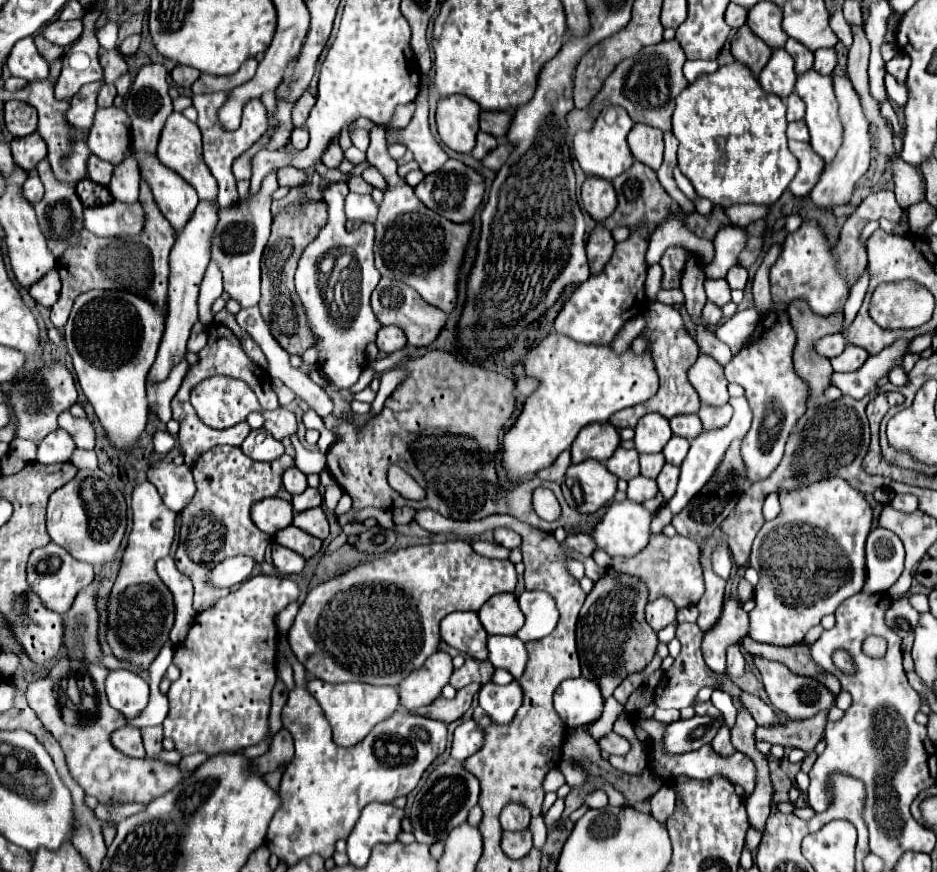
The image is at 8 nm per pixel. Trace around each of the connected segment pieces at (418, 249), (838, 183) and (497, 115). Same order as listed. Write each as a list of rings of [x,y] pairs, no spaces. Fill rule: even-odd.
[[[376,125],[370,131],[370,147],[366,151],[368,163],[374,165],[386,179],[384,199],[380,203],[380,213],[374,223],[376,269],[382,277],[402,281],[416,289],[426,303],[442,309],[444,313],[452,313],[458,301],[456,283],[470,241],[472,223],[452,223],[420,203],[420,199],[414,195],[414,189],[396,173],[398,165],[392,157],[388,157],[384,133],[386,129]]]
[[[834,75],[834,91],[836,91],[836,99],[838,99],[838,105],[840,105],[838,115],[840,115],[840,121],[842,121],[842,127],[844,127],[844,139],[842,139],[842,145],[840,145],[836,157],[832,159],[832,163],[828,163],[824,167],[818,183],[810,191],[812,203],[826,213],[832,211],[834,207],[846,205],[850,201],[854,185],[868,171],[870,157],[872,157],[872,141],[870,141],[870,133],[868,133],[868,121],[862,113],[862,105],[858,101],[860,97],[852,89],[852,83],[848,81],[846,75]]]
[[[482,111],[480,113],[480,129],[484,133],[494,135],[496,139],[504,139],[512,123],[512,113],[508,111]]]

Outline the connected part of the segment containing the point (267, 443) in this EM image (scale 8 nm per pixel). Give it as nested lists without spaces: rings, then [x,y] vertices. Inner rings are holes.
[[[262,429],[250,431],[240,449],[254,461],[274,461],[284,453],[284,445]]]

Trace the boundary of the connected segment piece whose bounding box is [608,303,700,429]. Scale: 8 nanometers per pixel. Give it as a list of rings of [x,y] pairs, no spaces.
[[[652,303],[652,305],[648,305],[648,309],[644,313],[644,319],[646,319],[646,329],[644,329],[642,335],[646,337],[646,347],[648,347],[648,351],[652,355],[652,361],[654,361],[654,367],[660,375],[660,391],[652,399],[648,399],[646,403],[628,407],[628,409],[618,411],[616,415],[612,415],[608,419],[608,423],[612,423],[616,429],[624,429],[624,427],[634,429],[640,417],[644,417],[646,413],[654,413],[654,411],[660,413],[666,419],[672,419],[674,415],[698,413],[698,409],[700,409],[698,393],[694,391],[694,387],[690,385],[690,381],[686,377],[690,365],[698,357],[698,347],[696,347],[696,341],[686,331],[680,313],[670,305]]]

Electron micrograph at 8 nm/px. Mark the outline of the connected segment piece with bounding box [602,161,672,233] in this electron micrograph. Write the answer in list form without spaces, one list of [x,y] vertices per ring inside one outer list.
[[[634,161],[634,165],[622,173],[620,177],[616,177],[612,181],[616,195],[618,195],[618,207],[612,213],[612,217],[608,217],[602,225],[606,229],[614,229],[614,227],[636,227],[636,225],[648,225],[648,231],[652,233],[668,215],[672,215],[672,197],[668,197],[668,193],[664,193],[664,187],[660,185],[656,171],[646,167],[640,161]]]

